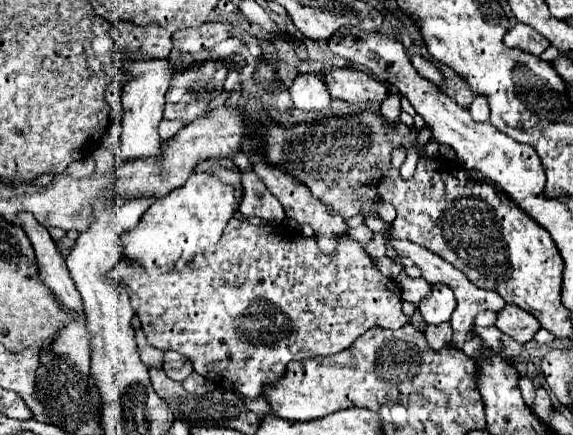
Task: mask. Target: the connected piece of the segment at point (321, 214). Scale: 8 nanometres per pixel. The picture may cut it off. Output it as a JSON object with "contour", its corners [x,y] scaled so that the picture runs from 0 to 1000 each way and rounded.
{"contour":[[[436,356],[436,370],[443,375],[443,398],[464,421],[464,430],[471,434],[471,444],[492,467],[496,476],[496,490],[499,490],[499,503],[513,503],[520,517],[541,517],[548,526],[548,540],[555,549],[555,568],[565,586],[579,586],[586,572],[590,572],[590,559],[593,559],[593,540],[572,540],[572,526],[576,531],[593,531],[593,526],[583,526],[583,517],[572,522],[572,471],[565,471],[558,457],[551,457],[541,434],[534,434],[534,425],[527,425],[524,416],[517,416],[513,407],[492,398],[489,389],[482,384],[464,384],[464,375],[457,375],[457,366],[450,366],[450,356]]]}

